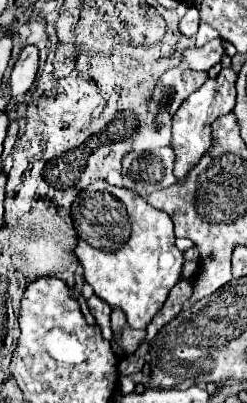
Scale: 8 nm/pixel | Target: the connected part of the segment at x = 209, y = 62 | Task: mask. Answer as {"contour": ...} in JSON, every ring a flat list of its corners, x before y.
{"contour":[[221,39,209,41,203,47,189,47,181,55,181,63,187,65,193,71,209,71,213,65,217,65,223,57]]}

